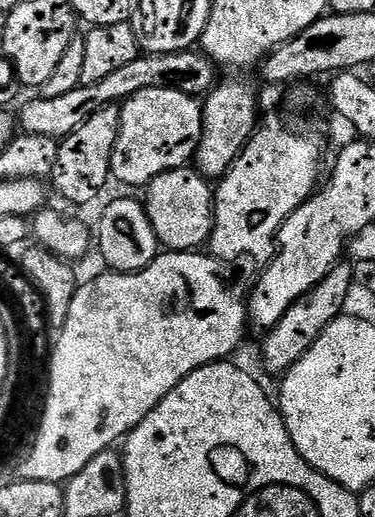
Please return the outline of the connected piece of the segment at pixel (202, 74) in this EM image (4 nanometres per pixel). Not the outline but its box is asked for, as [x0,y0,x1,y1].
[17,49,217,140]

